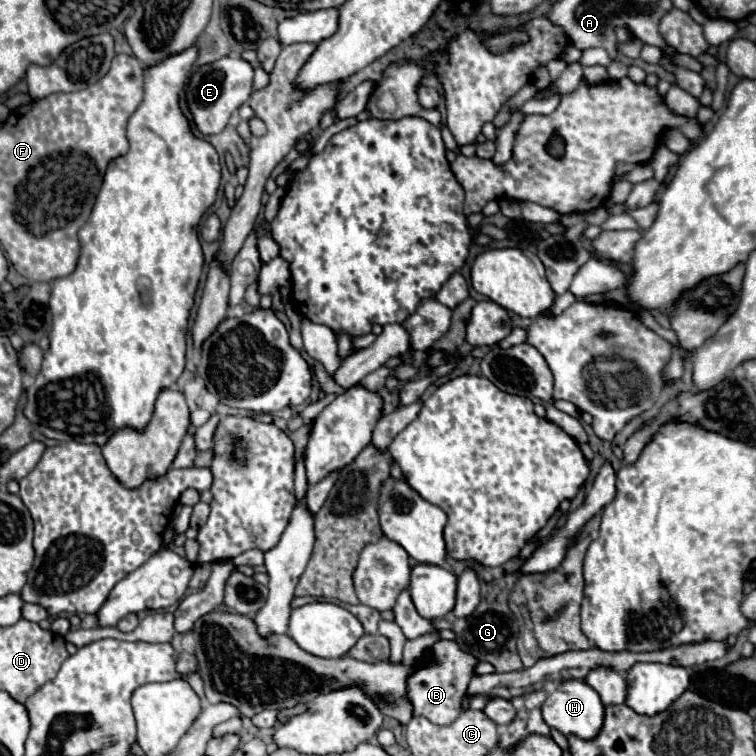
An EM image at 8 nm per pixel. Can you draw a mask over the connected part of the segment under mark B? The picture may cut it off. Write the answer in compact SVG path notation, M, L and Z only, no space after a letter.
M442 640L432 646L438 656L438 664L420 664L420 668L408 678L408 698L414 708L414 716L426 716L434 724L450 724L462 712L462 700L466 686L474 676L476 660L474 656L462 652L462 648L452 640Z

